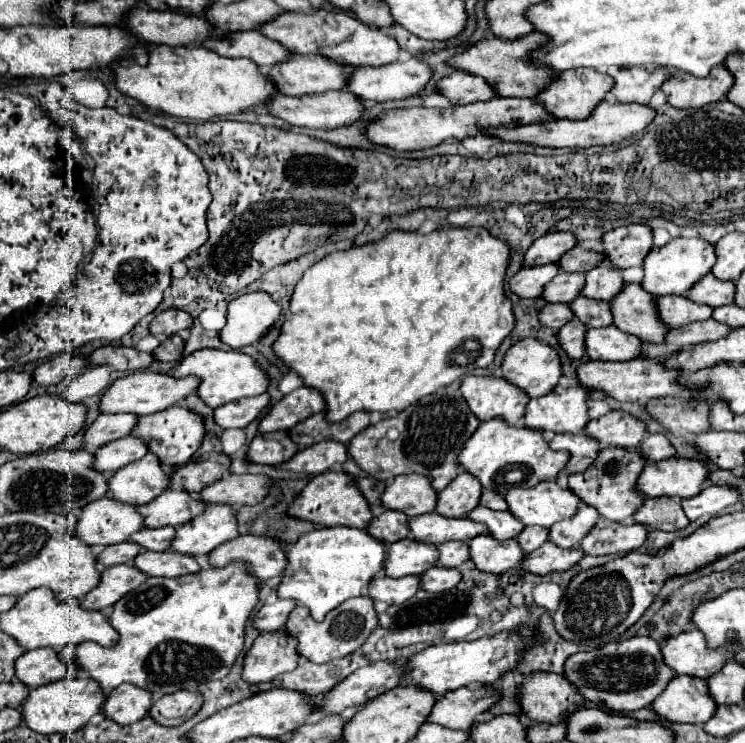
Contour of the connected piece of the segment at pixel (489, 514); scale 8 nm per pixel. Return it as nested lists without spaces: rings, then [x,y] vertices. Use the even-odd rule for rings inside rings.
[[[478,506],[468,514],[468,518],[486,524],[490,528],[490,534],[496,536],[496,540],[516,538],[524,530],[524,524],[520,524],[520,520],[512,516],[512,512],[498,512],[498,510]]]

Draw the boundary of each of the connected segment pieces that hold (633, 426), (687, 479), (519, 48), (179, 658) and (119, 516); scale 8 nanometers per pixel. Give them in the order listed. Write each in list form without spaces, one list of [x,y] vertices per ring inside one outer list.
[[[610,410],[608,414],[590,420],[586,432],[590,436],[596,436],[602,446],[624,446],[628,450],[636,450],[648,428],[642,420],[628,412]]]
[[[668,458],[660,462],[648,462],[638,478],[638,490],[646,498],[670,496],[670,498],[692,498],[696,496],[708,476],[710,468],[706,462],[690,458]]]
[[[530,32],[526,36],[520,36],[516,40],[500,40],[500,38],[484,38],[480,42],[476,42],[474,46],[470,46],[468,50],[454,54],[452,58],[448,58],[448,66],[456,68],[456,70],[464,70],[472,76],[480,76],[484,78],[498,96],[514,96],[514,98],[532,98],[536,96],[536,92],[540,92],[552,78],[552,70],[544,70],[544,68],[536,68],[530,60],[528,60],[528,52],[532,52],[532,48],[538,48],[540,44],[544,44],[544,36],[540,36],[540,32]]]
[[[244,560],[178,578],[148,578],[112,610],[110,622],[120,632],[118,644],[104,648],[84,642],[60,654],[66,662],[86,670],[104,692],[124,682],[150,690],[154,700],[180,688],[198,690],[204,682],[228,676],[244,650],[244,630],[258,602],[258,590],[260,580],[252,576]]]
[[[108,496],[88,504],[76,520],[76,536],[90,544],[96,556],[108,544],[124,542],[140,528],[144,528],[144,516],[138,508]]]

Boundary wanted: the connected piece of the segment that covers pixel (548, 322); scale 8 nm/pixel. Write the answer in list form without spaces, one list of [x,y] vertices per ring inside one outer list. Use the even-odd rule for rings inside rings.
[[[546,304],[544,312],[540,312],[540,322],[548,328],[562,328],[566,322],[572,322],[576,316],[568,304]]]

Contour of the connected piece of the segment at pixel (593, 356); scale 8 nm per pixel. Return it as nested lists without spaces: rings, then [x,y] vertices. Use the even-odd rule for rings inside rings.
[[[616,326],[592,328],[586,332],[586,352],[590,360],[600,362],[632,360],[642,354],[642,342],[632,334],[620,332]]]

